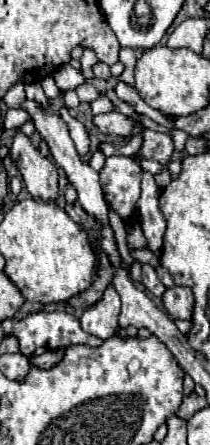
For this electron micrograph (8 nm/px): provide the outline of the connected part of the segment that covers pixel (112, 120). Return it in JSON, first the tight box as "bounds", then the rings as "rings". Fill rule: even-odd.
{"bounds":[94,111,136,137],"rings":[[[118,111],[96,115],[94,123],[102,133],[106,133],[106,135],[112,133],[112,135],[120,135],[120,137],[130,137],[134,131],[134,125],[136,125],[134,119],[126,117],[124,113],[118,113]]]}

